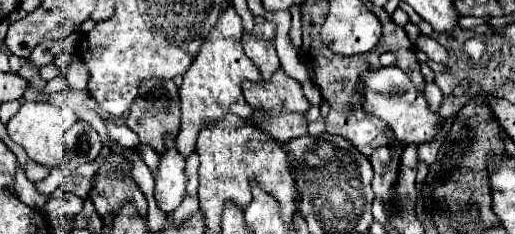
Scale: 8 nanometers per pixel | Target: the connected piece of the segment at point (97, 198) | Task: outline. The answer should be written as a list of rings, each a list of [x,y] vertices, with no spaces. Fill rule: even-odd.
[[[95,174],[95,184],[91,186],[91,200],[99,212],[99,216],[105,216],[113,212],[113,216],[119,212],[119,206],[123,202],[133,202],[137,206],[139,216],[147,216],[147,200],[143,192],[139,190],[139,184],[133,178],[119,178],[115,174]]]

